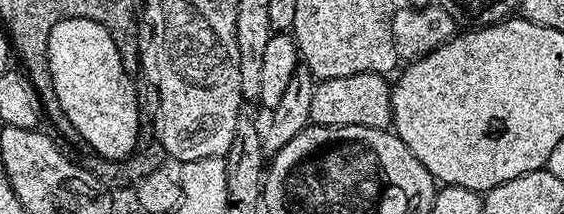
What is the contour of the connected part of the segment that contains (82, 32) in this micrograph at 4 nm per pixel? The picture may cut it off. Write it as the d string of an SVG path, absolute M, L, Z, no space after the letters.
M62 20L50 33L48 56L53 90L62 105L63 113L78 131L80 142L84 145L86 143L92 154L104 159L129 159L139 147L140 109L137 107L137 91L127 78L109 30L93 20Z

